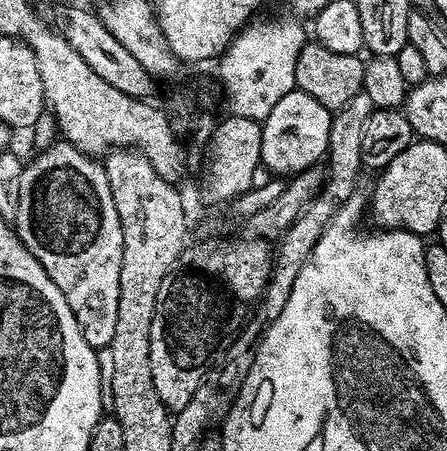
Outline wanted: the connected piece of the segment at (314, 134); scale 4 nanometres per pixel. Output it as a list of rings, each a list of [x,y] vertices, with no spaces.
[[[294,89],[287,97],[279,97],[275,109],[261,123],[264,170],[277,177],[292,177],[308,167],[316,167],[326,158],[333,112],[328,111],[315,97]]]

